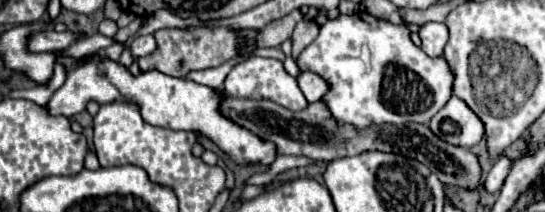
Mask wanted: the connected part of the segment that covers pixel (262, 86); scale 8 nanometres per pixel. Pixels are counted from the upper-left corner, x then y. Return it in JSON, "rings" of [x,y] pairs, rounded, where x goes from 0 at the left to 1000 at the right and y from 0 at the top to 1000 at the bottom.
{"rings":[[[444,132],[433,142],[440,151],[440,170],[448,170],[448,226],[440,226],[440,264],[451,264],[444,292],[437,292],[415,358],[411,377],[411,425],[418,434],[418,453],[433,453],[433,462],[459,462],[459,472],[499,472],[528,519],[558,519],[565,500],[565,472],[554,462],[550,406],[543,396],[543,368],[532,358],[521,330],[521,302],[514,283],[503,274],[477,274],[477,264],[462,264],[462,245],[470,236],[470,208],[462,208],[462,189],[470,189],[470,151],[466,132]]]}

